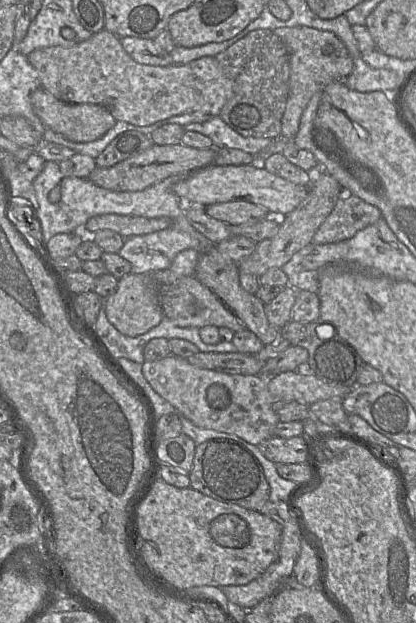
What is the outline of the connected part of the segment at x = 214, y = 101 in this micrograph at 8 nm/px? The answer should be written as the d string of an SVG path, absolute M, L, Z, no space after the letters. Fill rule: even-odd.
M106 29L73 46L36 49L28 60L36 69L41 86L57 99L101 105L116 120L137 126L194 112L219 116L232 92L232 84L215 57L169 66L141 64L125 51L120 37Z

